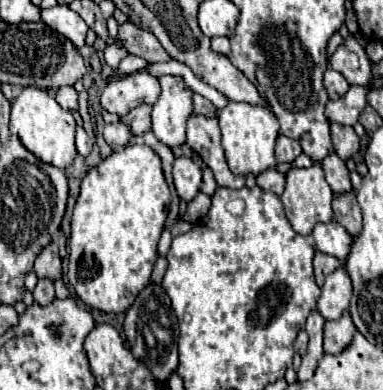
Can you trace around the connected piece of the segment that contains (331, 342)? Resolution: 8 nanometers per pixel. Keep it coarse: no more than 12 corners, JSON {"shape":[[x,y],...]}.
{"shape":[[349,312],[325,324],[323,350],[341,352],[353,338],[355,324]]}

